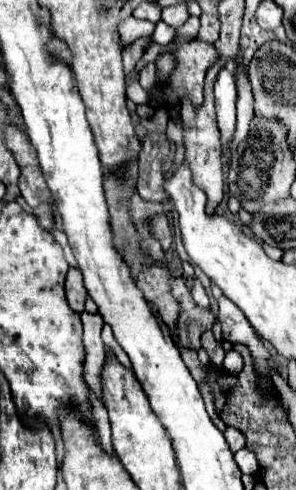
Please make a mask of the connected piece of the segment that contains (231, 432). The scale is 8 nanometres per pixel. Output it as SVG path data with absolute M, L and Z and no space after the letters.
M227 427L227 431L225 431L225 439L227 439L229 449L231 449L233 453L237 453L239 449L245 447L245 437L243 437L243 433L237 431L237 429L233 429L233 427Z

